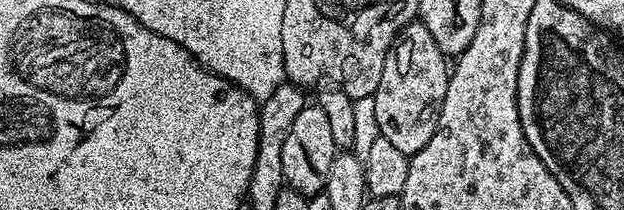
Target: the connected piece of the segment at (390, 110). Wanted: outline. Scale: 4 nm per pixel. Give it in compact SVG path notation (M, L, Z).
M415 19L393 41L387 59L383 63L383 79L373 93L375 120L383 139L406 155L427 147L427 139L435 135L439 111L447 95L447 83L451 72L447 57L436 46L431 33L420 19Z

